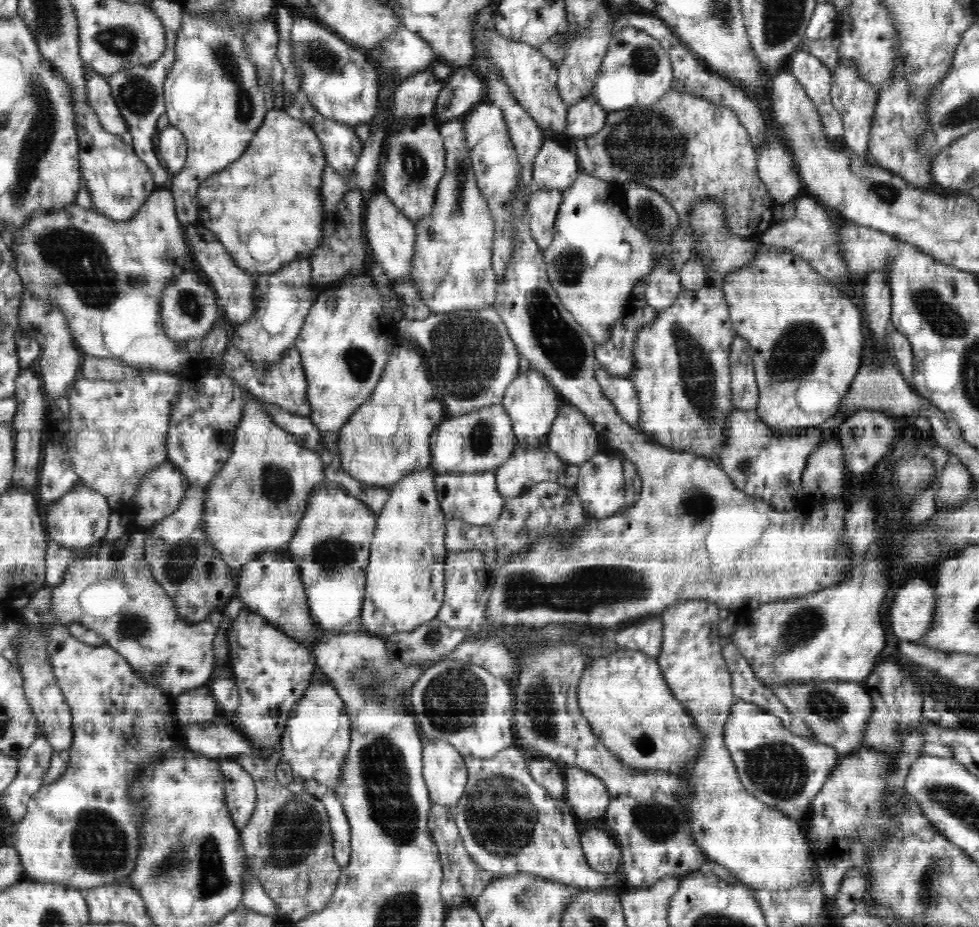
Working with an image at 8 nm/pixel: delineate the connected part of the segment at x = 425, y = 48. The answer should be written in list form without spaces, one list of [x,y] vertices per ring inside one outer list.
[[[400,21],[398,30],[390,33],[383,41],[380,41],[375,49],[376,60],[378,60],[380,68],[384,68],[384,72],[390,78],[409,79],[420,72],[431,71],[431,66],[440,60],[432,46],[420,38],[418,33],[411,32],[402,21]]]

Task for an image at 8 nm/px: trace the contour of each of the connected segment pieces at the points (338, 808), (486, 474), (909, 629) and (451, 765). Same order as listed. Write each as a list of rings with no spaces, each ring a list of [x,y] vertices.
[[[326,790],[319,796],[319,799],[324,803],[329,816],[334,859],[338,865],[344,868],[351,860],[351,834],[343,802],[330,790]]]
[[[495,469],[435,475],[434,487],[446,522],[456,519],[470,525],[482,526],[494,522],[504,511],[506,499],[498,492]]]
[[[920,578],[910,580],[896,592],[890,606],[889,620],[892,632],[899,641],[917,643],[930,632],[936,612],[934,582]]]
[[[444,741],[423,742],[422,776],[434,805],[448,805],[450,810],[463,795],[467,783],[467,768],[462,755]]]

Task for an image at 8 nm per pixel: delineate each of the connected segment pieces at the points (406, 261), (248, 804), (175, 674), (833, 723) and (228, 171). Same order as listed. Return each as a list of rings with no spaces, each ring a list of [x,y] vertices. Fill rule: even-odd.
[[[381,190],[373,193],[372,198],[365,202],[363,228],[368,248],[373,252],[372,257],[382,266],[385,274],[393,280],[406,278],[412,270],[410,266],[416,252],[416,227]]]
[[[235,757],[220,759],[224,775],[224,795],[234,825],[244,828],[256,808],[256,782]]]
[[[130,530],[126,536],[108,542],[102,540],[92,546],[81,549],[76,560],[64,572],[62,584],[52,587],[50,594],[50,615],[52,625],[68,628],[71,624],[78,623],[98,633],[117,653],[120,653],[136,670],[147,672],[156,679],[159,689],[170,698],[194,690],[194,688],[209,686],[216,675],[218,664],[213,652],[213,640],[221,620],[221,613],[213,612],[197,623],[184,623],[176,611],[174,599],[168,595],[164,587],[152,577],[152,569],[144,557],[145,533],[140,530]]]
[[[808,681],[807,683],[782,683],[772,690],[792,714],[806,721],[814,740],[827,744],[843,757],[865,746],[863,732],[872,712],[872,699],[858,681]]]
[[[270,108],[244,154],[200,184],[196,192],[200,205],[197,222],[214,232],[234,263],[246,273],[275,273],[292,260],[308,258],[322,244],[322,222],[327,214],[320,207],[320,178],[326,168],[327,159],[316,131],[286,111]],[[254,232],[274,236],[278,252],[266,264],[260,264],[258,252],[248,252]]]

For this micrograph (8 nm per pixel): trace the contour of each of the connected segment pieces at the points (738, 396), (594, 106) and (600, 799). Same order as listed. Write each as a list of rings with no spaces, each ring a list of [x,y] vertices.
[[[736,337],[730,346],[731,390],[735,411],[754,410],[758,407],[759,389],[755,378],[755,368],[750,343]]]
[[[591,95],[568,107],[565,132],[570,136],[588,136],[604,128],[608,111]]]
[[[578,766],[564,768],[566,794],[563,800],[570,805],[581,825],[601,824],[610,804],[610,795],[604,783]]]

